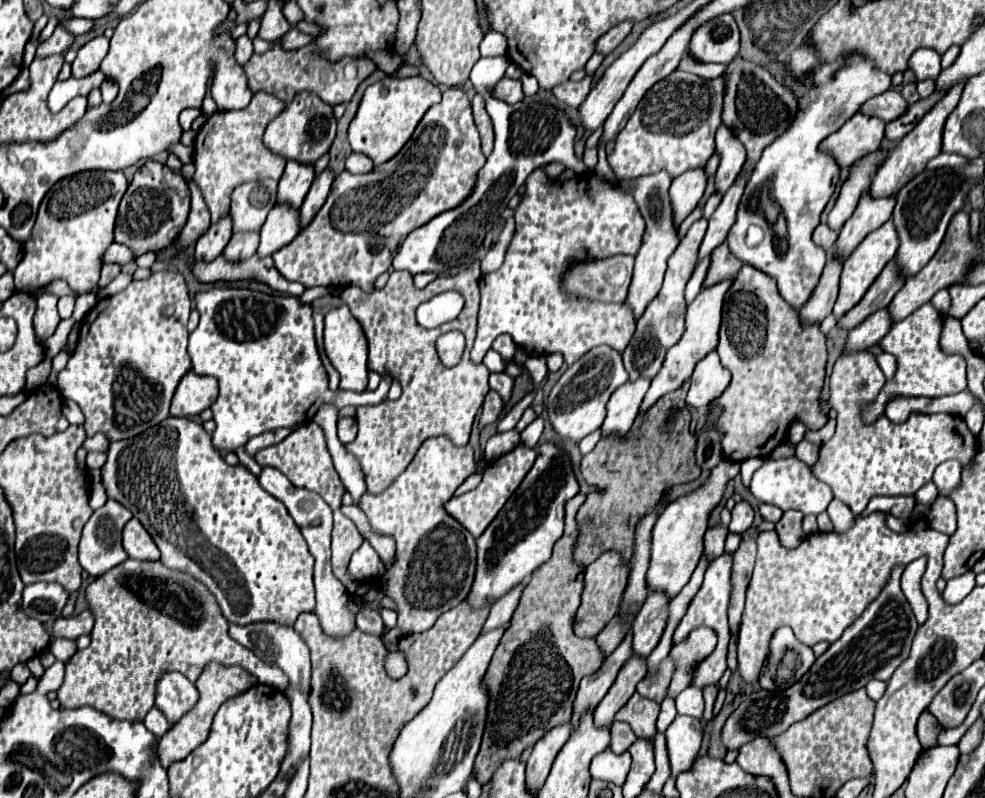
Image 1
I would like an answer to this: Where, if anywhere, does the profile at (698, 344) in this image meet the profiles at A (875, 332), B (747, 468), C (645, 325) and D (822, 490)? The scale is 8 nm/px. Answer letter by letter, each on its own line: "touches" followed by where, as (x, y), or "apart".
A: apart
B: apart
C: touches (673, 344)
D: apart

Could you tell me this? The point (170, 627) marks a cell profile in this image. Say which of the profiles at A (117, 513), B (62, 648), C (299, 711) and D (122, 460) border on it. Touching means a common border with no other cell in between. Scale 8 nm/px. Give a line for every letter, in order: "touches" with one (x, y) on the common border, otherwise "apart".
A: touches (110, 569)
B: touches (70, 657)
C: touches (259, 657)
D: touches (201, 583)

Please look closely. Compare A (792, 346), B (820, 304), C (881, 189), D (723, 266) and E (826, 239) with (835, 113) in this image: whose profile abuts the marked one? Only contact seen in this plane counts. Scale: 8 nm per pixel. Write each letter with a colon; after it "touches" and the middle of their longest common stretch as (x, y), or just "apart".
A: touches (775, 285)
B: touches (817, 284)
C: apart
D: touches (733, 254)
E: touches (816, 243)

